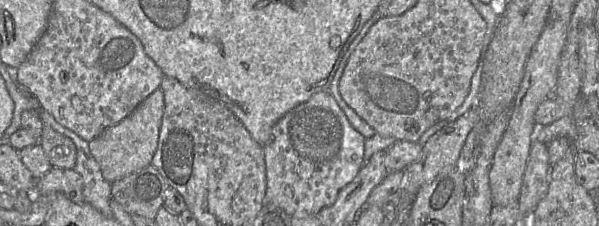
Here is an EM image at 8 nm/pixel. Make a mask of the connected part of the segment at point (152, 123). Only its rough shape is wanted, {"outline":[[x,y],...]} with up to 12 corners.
{"outline":[[159,87],[89,150],[110,184],[151,164]]}

